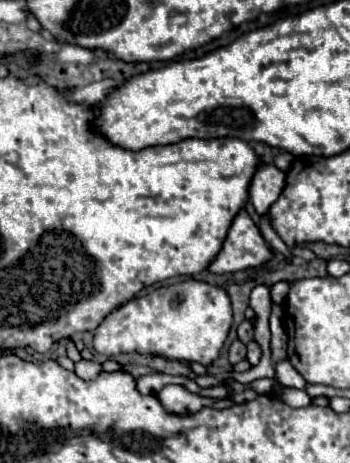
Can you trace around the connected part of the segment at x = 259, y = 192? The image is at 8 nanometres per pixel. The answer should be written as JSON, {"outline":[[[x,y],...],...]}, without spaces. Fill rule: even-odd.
{"outline":[[[260,165],[250,183],[250,201],[258,215],[264,215],[268,208],[280,197],[284,189],[286,175],[274,165]]]}

